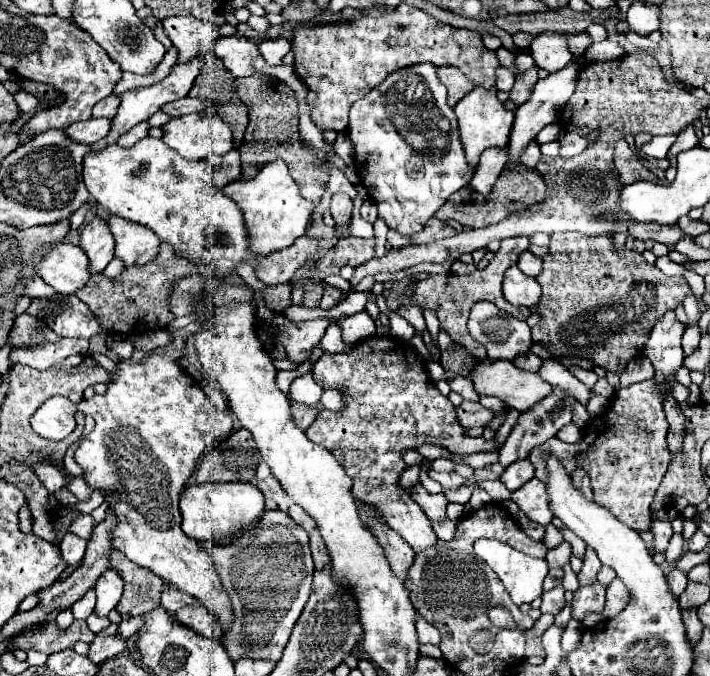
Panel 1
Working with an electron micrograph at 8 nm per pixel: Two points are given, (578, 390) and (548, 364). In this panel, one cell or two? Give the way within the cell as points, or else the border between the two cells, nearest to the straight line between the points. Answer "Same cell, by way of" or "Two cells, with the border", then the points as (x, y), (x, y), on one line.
Same cell, by way of (563, 378)

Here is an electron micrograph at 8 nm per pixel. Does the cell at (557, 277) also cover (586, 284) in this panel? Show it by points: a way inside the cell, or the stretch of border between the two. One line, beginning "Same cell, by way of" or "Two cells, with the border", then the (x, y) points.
Same cell, by way of (571, 277)

